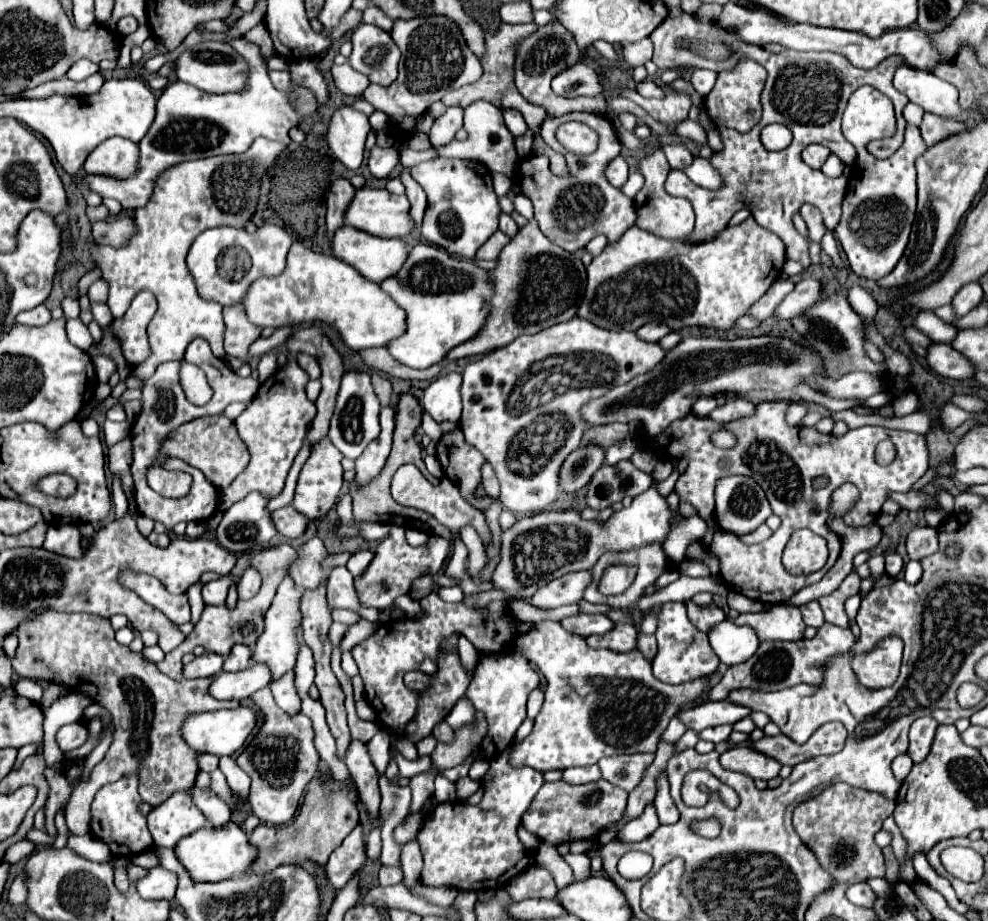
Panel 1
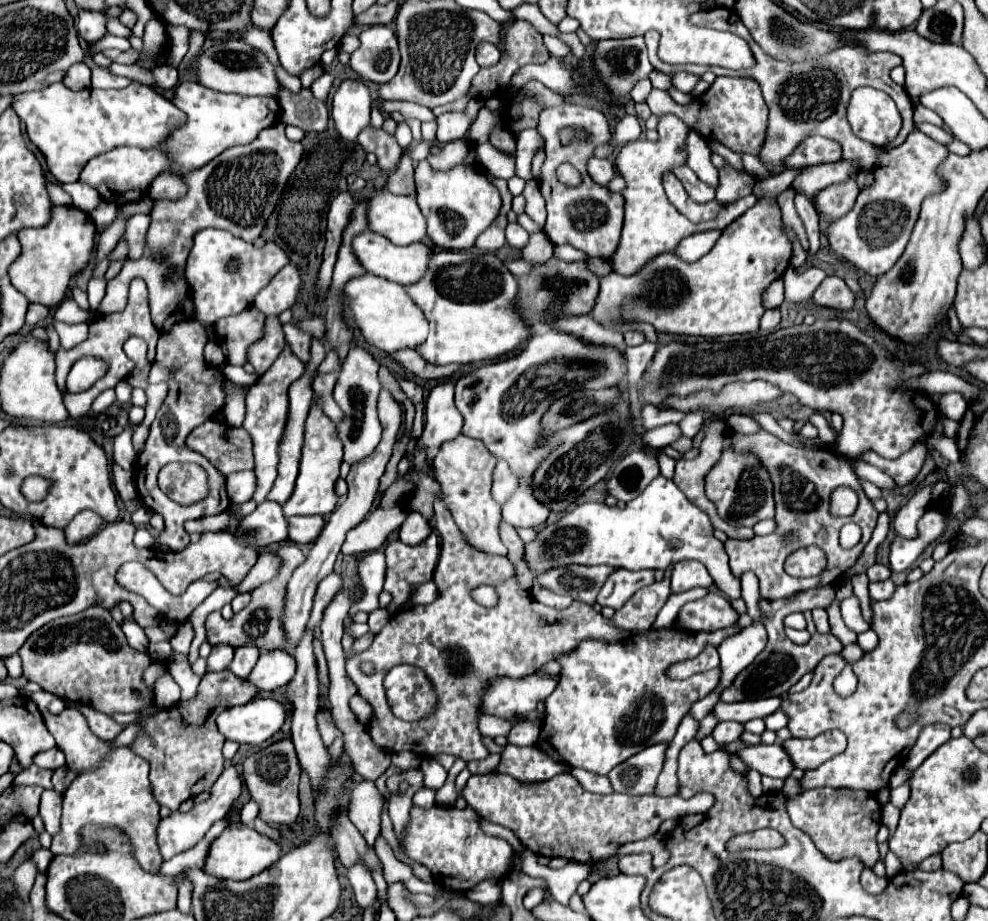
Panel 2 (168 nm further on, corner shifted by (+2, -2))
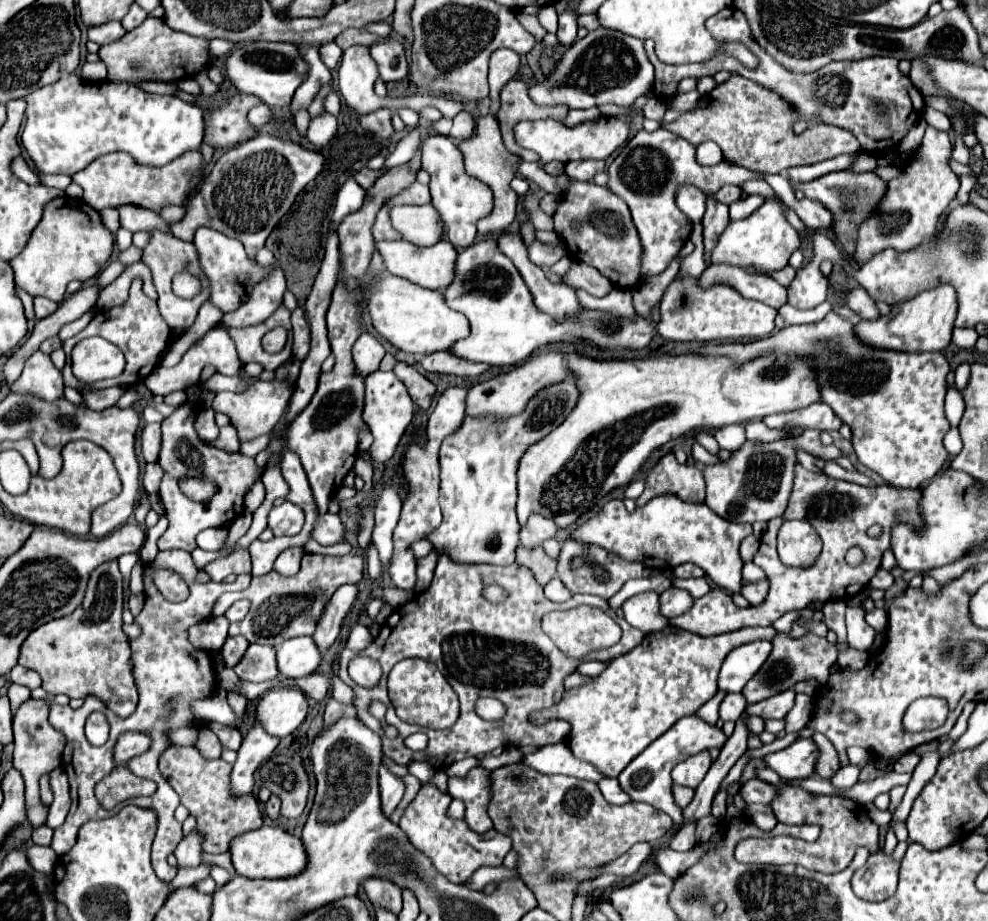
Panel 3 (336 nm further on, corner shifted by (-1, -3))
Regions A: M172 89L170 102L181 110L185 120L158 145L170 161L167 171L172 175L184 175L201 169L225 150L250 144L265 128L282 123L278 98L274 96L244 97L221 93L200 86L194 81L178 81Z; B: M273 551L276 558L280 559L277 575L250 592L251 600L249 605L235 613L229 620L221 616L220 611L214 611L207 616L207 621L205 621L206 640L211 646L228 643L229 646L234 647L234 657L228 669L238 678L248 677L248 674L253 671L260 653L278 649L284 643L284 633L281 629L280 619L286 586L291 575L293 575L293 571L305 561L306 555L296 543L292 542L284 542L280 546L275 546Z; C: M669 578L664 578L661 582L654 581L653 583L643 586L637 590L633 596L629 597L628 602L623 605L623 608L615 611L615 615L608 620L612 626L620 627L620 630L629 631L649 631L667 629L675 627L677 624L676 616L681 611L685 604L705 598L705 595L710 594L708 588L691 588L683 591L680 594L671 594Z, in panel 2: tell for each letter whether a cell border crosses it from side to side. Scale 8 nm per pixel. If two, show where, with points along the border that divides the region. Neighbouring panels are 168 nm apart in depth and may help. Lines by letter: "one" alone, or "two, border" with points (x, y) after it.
A: one
B: two, border (234, 648), (241, 644), (249, 644), (253, 645), (260, 652)
C: two, border (671, 594), (656, 613), (650, 626), (651, 628)

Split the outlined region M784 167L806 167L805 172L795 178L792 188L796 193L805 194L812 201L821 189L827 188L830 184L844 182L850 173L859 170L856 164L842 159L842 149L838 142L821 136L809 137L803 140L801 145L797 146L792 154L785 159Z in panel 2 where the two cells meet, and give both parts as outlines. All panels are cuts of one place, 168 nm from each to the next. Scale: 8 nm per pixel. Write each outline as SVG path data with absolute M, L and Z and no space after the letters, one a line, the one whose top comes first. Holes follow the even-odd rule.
M809 137L785 159L784 167L811 167L842 160L841 145L830 138Z
M843 159L831 164L806 167L805 172L795 178L792 188L796 193L805 194L809 200L814 201L821 189L830 184L844 182L850 173L858 170L856 164Z

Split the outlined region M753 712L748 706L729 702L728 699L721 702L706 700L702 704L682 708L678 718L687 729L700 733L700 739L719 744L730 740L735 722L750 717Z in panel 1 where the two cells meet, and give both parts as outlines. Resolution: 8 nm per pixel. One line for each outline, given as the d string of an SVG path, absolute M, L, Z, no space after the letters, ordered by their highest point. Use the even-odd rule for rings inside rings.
M728 699L720 701L706 700L702 704L686 706L678 713L678 718L695 733L717 727L720 725L733 725L742 718L750 717L754 711L748 706L729 702Z
M720 725L701 731L700 739L719 744L719 742L729 741L732 732L734 732L732 725Z

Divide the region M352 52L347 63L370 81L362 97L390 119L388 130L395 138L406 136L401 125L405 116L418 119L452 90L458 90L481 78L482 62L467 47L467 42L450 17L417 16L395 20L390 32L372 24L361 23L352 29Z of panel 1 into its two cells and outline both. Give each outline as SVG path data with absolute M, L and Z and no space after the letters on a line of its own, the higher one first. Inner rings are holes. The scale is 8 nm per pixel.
M442 15L417 16L409 20L395 20L390 36L401 51L398 78L389 86L370 83L362 97L376 110L385 112L390 119L388 130L395 138L406 136L401 125L405 116L418 119L437 101L441 101L452 90L458 90L481 78L482 62L467 47L467 42L450 17Z
M361 23L352 29L352 52L347 63L361 72L370 83L389 86L398 78L401 51L390 32L372 24Z

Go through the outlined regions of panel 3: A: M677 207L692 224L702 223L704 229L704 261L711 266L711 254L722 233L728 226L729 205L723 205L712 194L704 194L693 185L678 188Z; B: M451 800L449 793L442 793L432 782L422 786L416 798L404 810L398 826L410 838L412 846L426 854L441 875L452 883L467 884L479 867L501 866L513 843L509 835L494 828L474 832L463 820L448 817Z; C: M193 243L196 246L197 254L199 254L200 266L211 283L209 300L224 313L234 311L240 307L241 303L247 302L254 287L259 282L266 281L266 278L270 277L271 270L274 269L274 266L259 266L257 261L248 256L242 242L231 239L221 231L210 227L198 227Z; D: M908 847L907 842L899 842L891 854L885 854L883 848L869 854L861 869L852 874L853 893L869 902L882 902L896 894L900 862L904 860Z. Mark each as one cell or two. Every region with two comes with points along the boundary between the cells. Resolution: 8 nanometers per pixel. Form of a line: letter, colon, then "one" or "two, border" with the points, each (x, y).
A: two, border (707, 194), (705, 208), (701, 222)
B: one
C: one
D: one

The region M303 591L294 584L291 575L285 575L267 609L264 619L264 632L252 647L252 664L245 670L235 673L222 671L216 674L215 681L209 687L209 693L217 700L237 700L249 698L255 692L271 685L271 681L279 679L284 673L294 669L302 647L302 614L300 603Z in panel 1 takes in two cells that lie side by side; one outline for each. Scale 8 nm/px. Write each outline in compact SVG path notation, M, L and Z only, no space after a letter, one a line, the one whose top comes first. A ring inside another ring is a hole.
M285 575L267 609L264 619L264 632L252 647L252 662L267 664L271 669L273 680L279 679L284 673L294 669L298 659L299 650L302 647L302 614L300 603L303 591L294 584L291 575Z
M252 662L245 670L235 673L222 671L216 674L209 687L209 693L217 700L237 700L249 698L255 692L271 685L273 677L267 664Z

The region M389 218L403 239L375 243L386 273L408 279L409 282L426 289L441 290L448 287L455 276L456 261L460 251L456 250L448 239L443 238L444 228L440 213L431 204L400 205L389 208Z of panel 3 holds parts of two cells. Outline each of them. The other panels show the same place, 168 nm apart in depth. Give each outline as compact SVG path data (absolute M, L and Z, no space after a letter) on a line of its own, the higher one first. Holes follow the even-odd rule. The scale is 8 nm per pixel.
M431 204L391 207L389 218L403 239L418 247L432 246L443 238L440 213Z
M442 238L438 243L428 247L418 247L404 239L384 240L375 243L375 248L380 252L386 273L408 279L411 283L432 290L441 290L452 283L453 276L455 276L457 256L460 252L446 238Z

